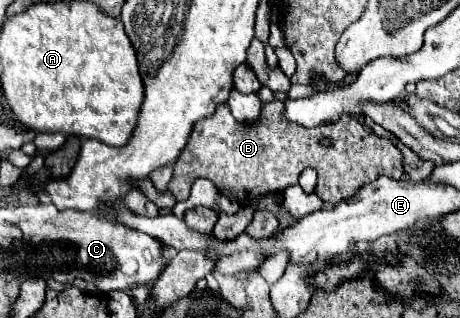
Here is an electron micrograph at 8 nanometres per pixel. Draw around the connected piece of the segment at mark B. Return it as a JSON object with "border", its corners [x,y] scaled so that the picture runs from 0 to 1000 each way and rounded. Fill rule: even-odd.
{"border":[[[591,311],[570,330],[570,381],[517,387],[500,355],[496,324],[478,324],[461,368],[435,374],[383,506],[365,594],[378,607],[383,632],[400,632],[413,613],[417,575],[448,557],[504,632],[522,619],[539,632],[609,601],[617,582],[643,582],[665,525],[678,525],[691,544],[687,613],[713,645],[730,645],[748,632],[748,619],[765,619],[783,582],[796,582],[817,557],[887,557],[874,531],[874,481],[857,462],[857,450],[839,431],[813,425],[770,368],[739,362],[726,387],[665,406],[622,381],[617,324]],[[700,431],[717,431],[722,456],[700,462]]]}

